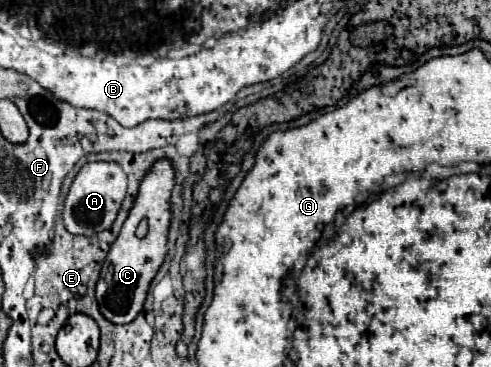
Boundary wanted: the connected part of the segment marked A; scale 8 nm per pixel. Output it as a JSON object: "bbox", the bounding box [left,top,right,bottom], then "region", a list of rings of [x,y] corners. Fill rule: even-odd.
{"bbox":[62,162,126,236],"region":[[[114,162],[84,164],[80,172],[76,174],[70,186],[70,192],[66,196],[66,202],[64,202],[62,220],[64,220],[66,230],[76,236],[90,236],[90,234],[108,230],[118,216],[124,196],[126,196],[126,174],[118,164]]]}

